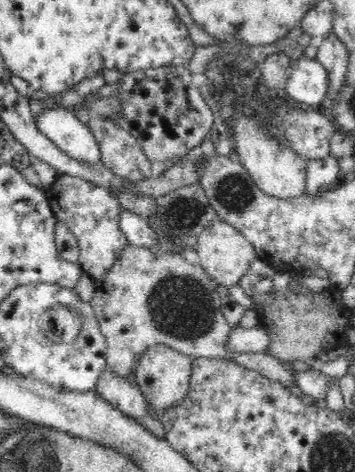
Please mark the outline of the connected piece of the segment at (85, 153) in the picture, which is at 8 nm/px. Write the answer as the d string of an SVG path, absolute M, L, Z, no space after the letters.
M62 107L46 109L37 119L37 127L66 155L90 166L96 166L101 161L95 136L73 111Z

